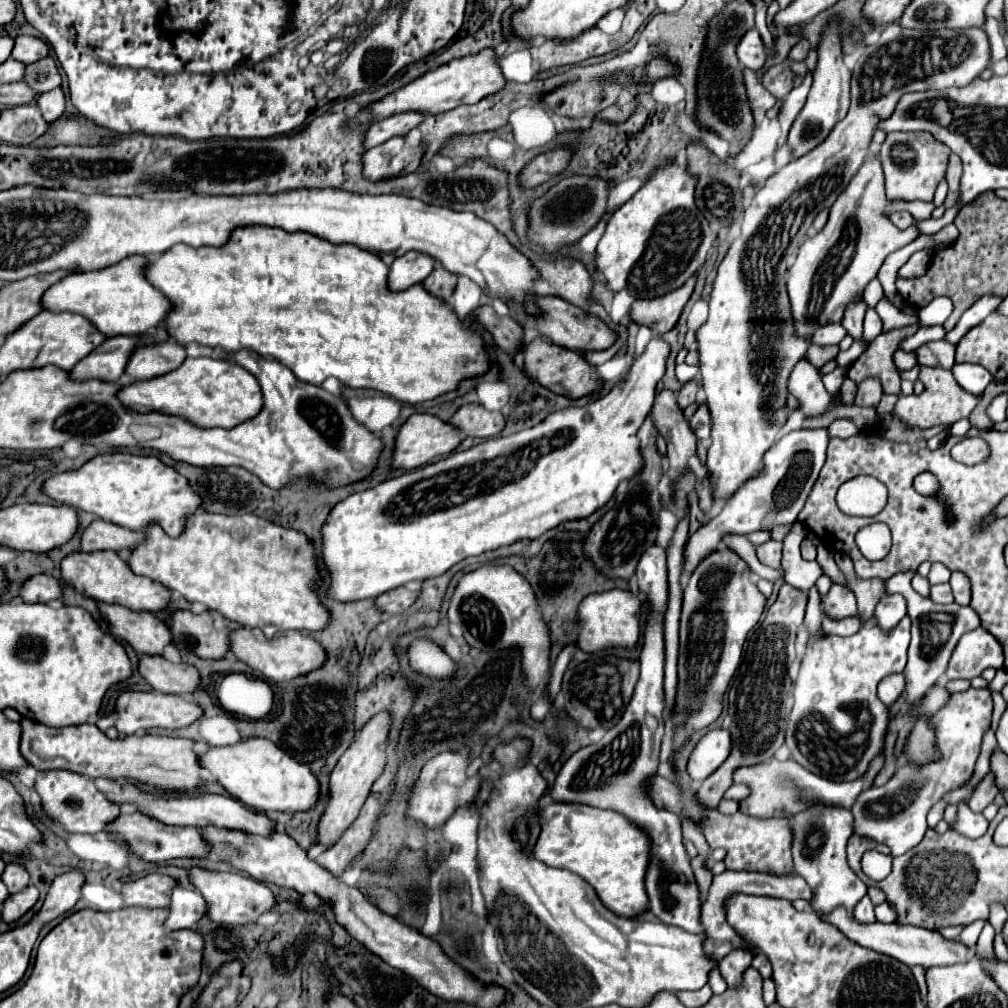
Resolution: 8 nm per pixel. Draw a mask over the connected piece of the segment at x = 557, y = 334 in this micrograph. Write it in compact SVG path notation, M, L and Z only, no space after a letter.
M540 298L536 302L542 308L542 316L530 316L528 318L522 312L522 308L518 308L516 304L512 304L508 308L510 308L512 316L526 330L532 330L538 336L550 338L550 342L554 342L558 346L564 346L564 348L570 348L570 350L578 350L578 352L588 352L588 350L606 350L606 348L610 348L618 340L618 334L614 330L610 330L596 314L586 312L586 310L582 310L578 306L572 306L570 302L566 302L562 298Z

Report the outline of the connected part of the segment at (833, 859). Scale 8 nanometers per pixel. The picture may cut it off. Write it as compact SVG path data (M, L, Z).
M812 808L812 812L800 812L800 816L780 816L788 820L792 828L792 860L794 870L814 890L812 908L816 912L830 912L836 906L846 906L850 912L856 902L866 894L866 884L848 868L844 844L852 834L852 814L844 808Z

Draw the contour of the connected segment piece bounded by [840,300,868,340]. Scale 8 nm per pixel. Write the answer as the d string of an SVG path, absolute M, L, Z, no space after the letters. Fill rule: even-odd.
M860 300L860 304L852 304L852 308L848 308L848 312L844 312L844 322L840 322L854 340L862 338L862 318L864 318L866 308L868 306L864 300Z

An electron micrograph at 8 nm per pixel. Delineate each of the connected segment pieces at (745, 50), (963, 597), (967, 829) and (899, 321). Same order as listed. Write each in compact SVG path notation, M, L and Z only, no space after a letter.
M754 28L754 30L750 30L742 40L740 40L740 44L738 44L738 60L746 66L746 68L750 68L750 70L754 70L754 72L758 72L758 70L762 70L764 68L764 64L766 64L766 50L764 50L764 42L762 42L762 38L760 38L760 34L758 34L758 30Z
M952 572L950 586L952 586L952 592L954 592L956 604L968 606L970 604L970 584L968 584L968 576L964 576L962 572Z
M960 804L954 830L968 838L980 838L988 830L988 820L982 814L974 814L968 804Z
M882 298L882 300L878 302L876 312L878 312L878 316L882 318L882 324L884 324L882 332L892 330L892 328L902 328L902 326L906 326L906 324L918 324L918 322L920 322L918 316L906 314L906 312L902 312L902 310L898 310L898 308L892 306L886 298Z

